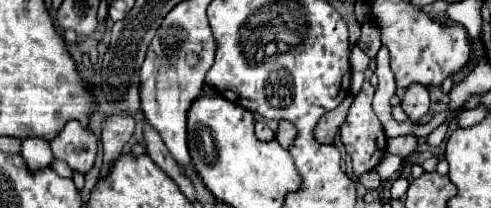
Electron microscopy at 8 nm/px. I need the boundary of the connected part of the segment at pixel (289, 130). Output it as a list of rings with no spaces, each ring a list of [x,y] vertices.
[[[281,120],[281,122],[279,122],[279,130],[277,130],[275,138],[277,138],[277,142],[281,142],[281,144],[283,144],[283,148],[289,148],[289,146],[293,144],[293,140],[297,138],[297,128],[295,128],[291,122]]]

